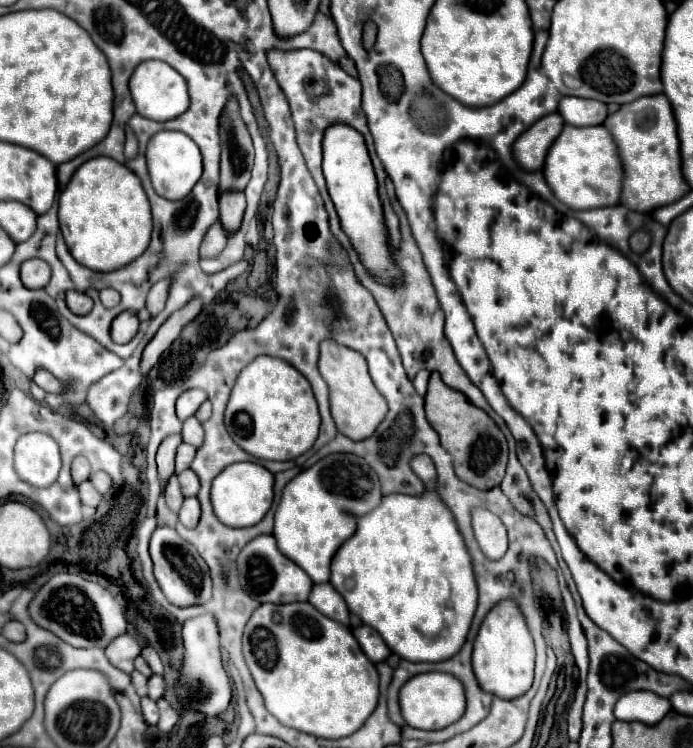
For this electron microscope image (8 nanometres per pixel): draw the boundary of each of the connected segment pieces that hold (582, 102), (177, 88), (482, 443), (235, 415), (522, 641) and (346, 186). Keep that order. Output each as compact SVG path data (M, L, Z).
M563 97L559 101L557 113L565 119L565 123L575 127L587 127L587 125L599 125L607 117L607 105L601 101L581 99L581 97Z
M145 61L145 63L137 65L129 79L129 91L131 91L133 103L137 107L137 113L147 119L167 121L167 119L181 115L189 107L185 79L171 65L167 65L163 61Z
M431 373L429 389L425 395L425 413L431 427L439 433L441 445L453 457L455 475L483 491L497 487L503 481L507 465L507 439L495 421L479 407L471 405L461 391L443 385L439 373Z
M255 357L237 377L237 383L231 391L227 409L225 409L225 427L233 441L253 457L271 459L271 461L287 461L303 455L307 449L313 447L317 433L319 433L319 411L317 401L313 397L309 381L289 363L275 359L275 357Z
M501 601L497 603L489 615L483 619L479 633L473 643L473 673L479 681L479 687L485 693L495 697L513 699L523 693L533 683L533 661L535 661L535 647L525 625L525 619L515 601Z
M331 125L331 129L327 129L323 137L323 175L327 181L329 195L335 203L337 215L341 219L341 227L357 249L363 265L375 277L383 277L385 283L393 283L399 277L399 271L395 269L389 257L383 211L377 195L377 179L363 135L357 129L351 129L349 125Z

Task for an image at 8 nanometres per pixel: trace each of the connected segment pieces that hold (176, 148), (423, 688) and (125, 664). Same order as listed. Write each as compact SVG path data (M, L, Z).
M159 131L149 139L147 151L147 167L149 167L149 177L153 183L153 189L157 195L177 201L183 199L193 185L197 183L197 179L201 177L203 165L201 165L201 153L199 147L195 145L195 141L191 137L187 137L181 131Z
M423 673L411 677L399 691L399 705L405 723L413 729L433 731L455 723L465 713L465 693L459 679L449 673Z
M121 635L117 639L111 641L111 645L107 645L105 649L105 655L109 659L109 663L125 673L131 673L133 671L133 659L141 653L141 647L139 643L131 637L131 635Z

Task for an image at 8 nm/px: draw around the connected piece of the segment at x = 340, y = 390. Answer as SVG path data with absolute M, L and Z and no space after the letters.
M327 339L321 343L319 373L325 379L325 383L329 385L331 415L333 415L333 421L335 421L339 433L343 433L345 437L355 439L355 441L371 437L387 413L387 401L375 389L375 385L367 373L365 357L345 345L335 343L333 339Z

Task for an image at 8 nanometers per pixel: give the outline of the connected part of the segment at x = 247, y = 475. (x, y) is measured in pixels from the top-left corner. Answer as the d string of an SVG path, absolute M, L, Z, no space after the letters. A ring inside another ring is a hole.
M233 463L213 479L211 505L217 519L229 527L251 527L259 523L273 503L273 475L257 463Z

